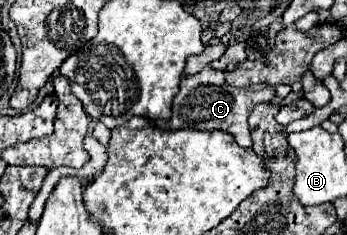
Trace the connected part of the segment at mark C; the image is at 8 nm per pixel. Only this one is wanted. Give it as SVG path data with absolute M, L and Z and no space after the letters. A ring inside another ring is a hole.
M204 68L196 76L184 78L180 82L180 90L172 102L172 118L166 122L158 122L164 130L180 130L180 128L194 128L194 130L224 130L236 138L236 142L244 148L252 146L250 130L248 130L248 116L252 108L260 102L272 100L276 94L274 86L270 84L256 84L248 88L232 88L224 84L224 72Z

